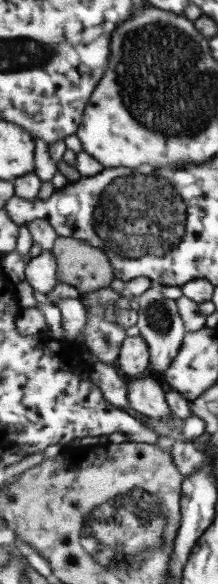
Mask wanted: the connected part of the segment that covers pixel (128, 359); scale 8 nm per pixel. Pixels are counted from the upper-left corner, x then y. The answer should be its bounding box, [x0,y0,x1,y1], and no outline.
[118,334,151,376]

